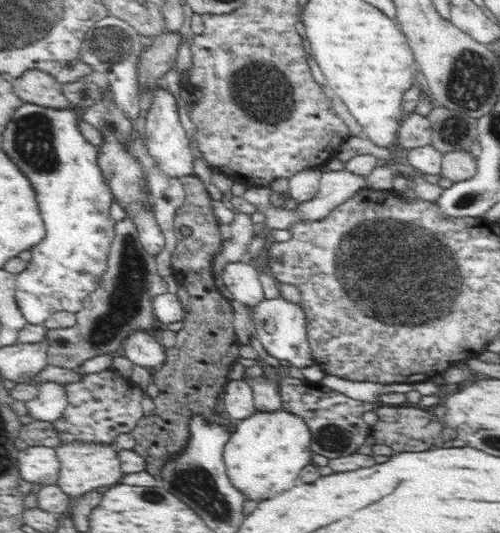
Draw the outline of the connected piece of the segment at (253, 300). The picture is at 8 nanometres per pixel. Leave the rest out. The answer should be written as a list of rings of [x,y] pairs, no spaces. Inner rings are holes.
[[[249,261],[227,263],[221,278],[233,299],[250,310],[265,301],[259,272]]]

